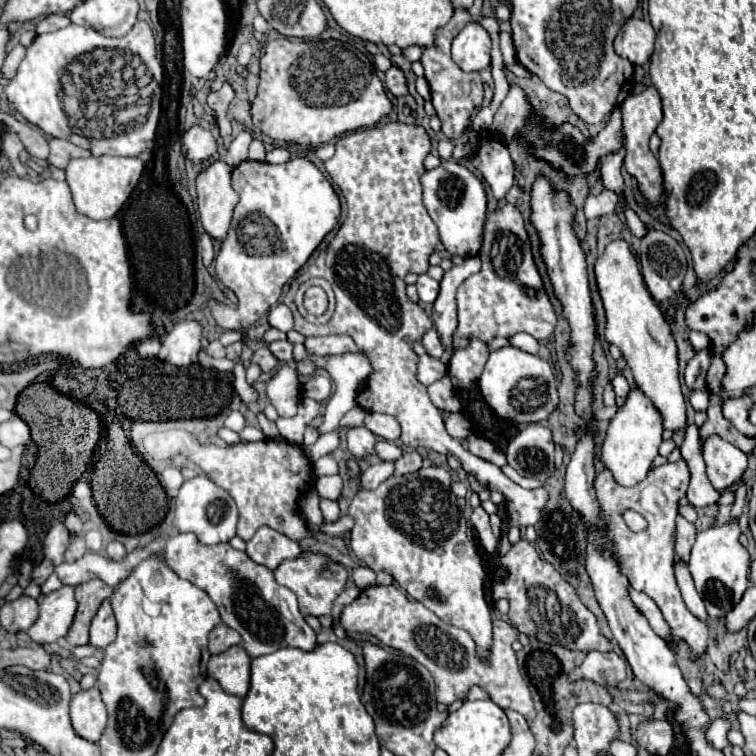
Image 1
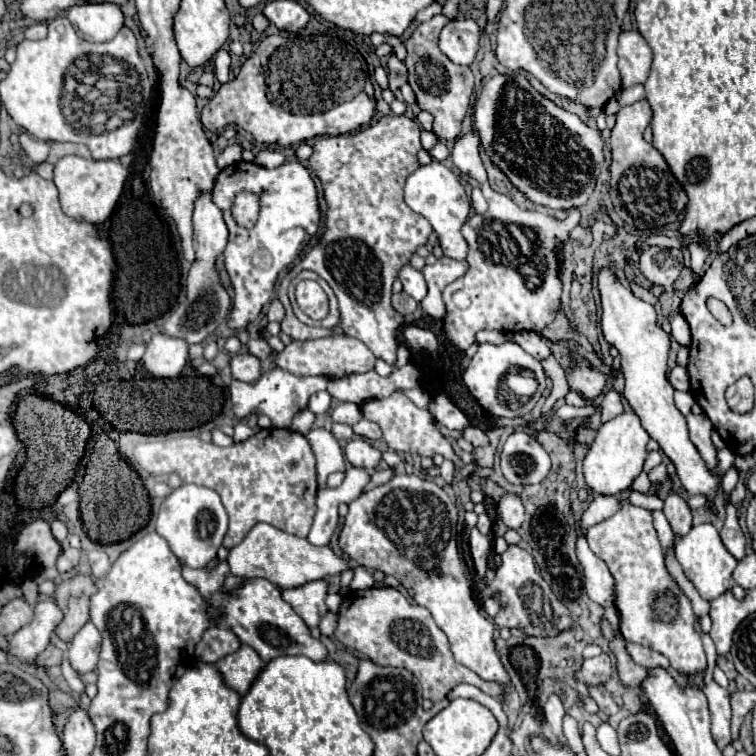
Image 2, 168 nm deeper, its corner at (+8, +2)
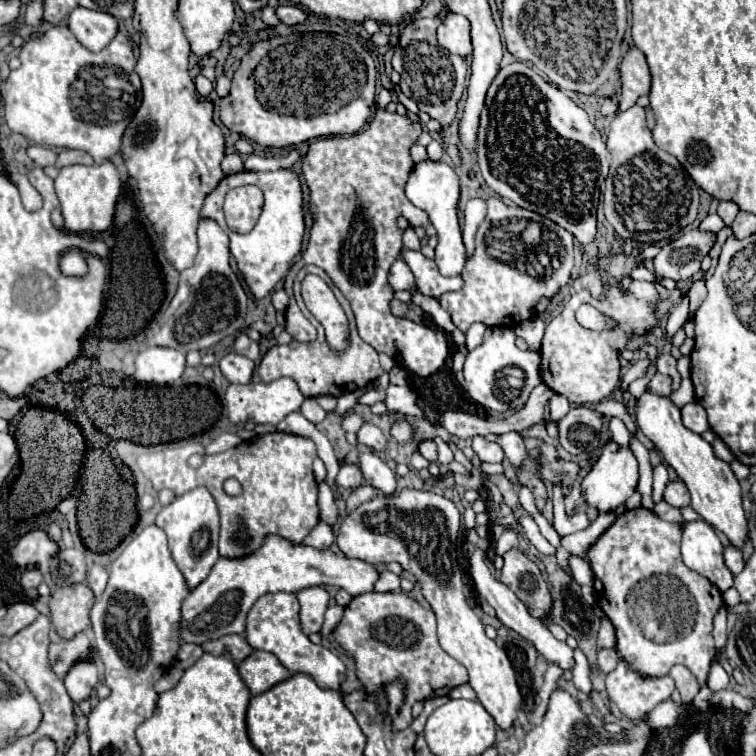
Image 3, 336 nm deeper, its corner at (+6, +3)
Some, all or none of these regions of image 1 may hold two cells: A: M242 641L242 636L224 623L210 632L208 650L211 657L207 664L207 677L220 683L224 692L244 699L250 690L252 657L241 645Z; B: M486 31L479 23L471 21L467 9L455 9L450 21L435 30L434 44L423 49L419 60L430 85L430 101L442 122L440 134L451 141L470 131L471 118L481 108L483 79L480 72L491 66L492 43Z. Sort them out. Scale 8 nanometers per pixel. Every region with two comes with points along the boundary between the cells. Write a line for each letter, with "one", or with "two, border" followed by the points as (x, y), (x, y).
A: two, border (240, 645), (232, 645), (220, 653), (211, 655)
B: two, border (471, 21), (451, 40), (450, 56), (465, 71), (477, 71), (479, 73)

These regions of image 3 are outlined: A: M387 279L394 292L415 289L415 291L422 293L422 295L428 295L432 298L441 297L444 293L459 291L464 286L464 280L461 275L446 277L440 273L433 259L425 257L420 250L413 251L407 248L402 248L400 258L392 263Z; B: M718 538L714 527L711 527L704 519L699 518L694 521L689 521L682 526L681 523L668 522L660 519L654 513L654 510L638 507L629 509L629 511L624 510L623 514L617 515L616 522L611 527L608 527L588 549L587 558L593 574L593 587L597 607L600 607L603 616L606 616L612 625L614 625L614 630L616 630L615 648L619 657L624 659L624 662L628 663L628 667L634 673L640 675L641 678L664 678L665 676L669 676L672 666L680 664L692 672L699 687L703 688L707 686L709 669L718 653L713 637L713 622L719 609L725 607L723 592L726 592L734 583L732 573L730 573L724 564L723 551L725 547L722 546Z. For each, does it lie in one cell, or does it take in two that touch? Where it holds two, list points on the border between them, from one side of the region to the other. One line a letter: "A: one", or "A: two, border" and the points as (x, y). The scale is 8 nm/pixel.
A: two, border (400, 258), (411, 270), (415, 281), (415, 288)
B: two, border (683, 526), (680, 538), (680, 556), (683, 562), (689, 568), (706, 576), (722, 592)

